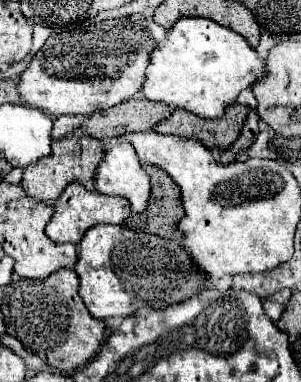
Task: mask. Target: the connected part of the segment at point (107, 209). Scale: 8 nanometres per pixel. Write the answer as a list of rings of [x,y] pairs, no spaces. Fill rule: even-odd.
[[[68,184],[62,196],[54,202],[54,216],[46,226],[46,236],[56,242],[72,242],[78,244],[84,232],[96,224],[124,224],[130,216],[130,204],[122,196],[104,196],[98,192],[86,190],[82,184]]]

